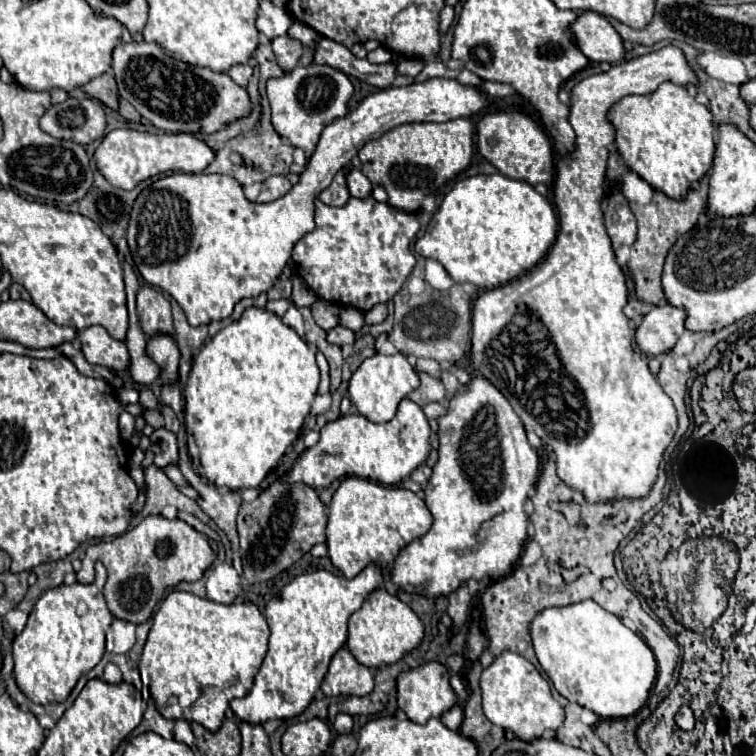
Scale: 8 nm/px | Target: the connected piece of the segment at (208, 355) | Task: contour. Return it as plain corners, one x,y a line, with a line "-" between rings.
247,308
239,320
221,328
213,338
207,338
205,346
193,358
185,388
185,426
189,454
199,460
199,474
211,484
231,490
257,488
269,470
279,464
285,450
297,440
311,412
317,386
319,368
315,352
307,342
277,314
265,308

